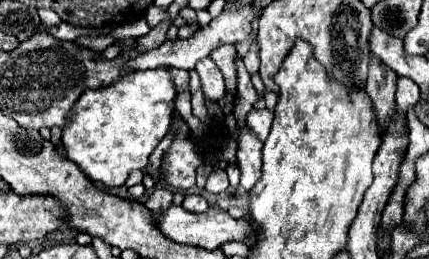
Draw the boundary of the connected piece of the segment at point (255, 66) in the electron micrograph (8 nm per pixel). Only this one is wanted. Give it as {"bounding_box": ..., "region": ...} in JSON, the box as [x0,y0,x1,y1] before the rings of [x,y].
{"bounding_box":[243,41,259,73],"region":[[[253,41],[251,43],[251,49],[249,49],[249,53],[243,57],[243,61],[245,61],[245,65],[247,65],[247,71],[249,73],[257,73],[259,71],[259,57],[257,57],[257,41]]]}

